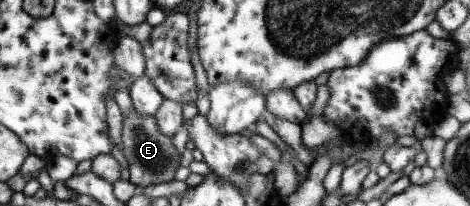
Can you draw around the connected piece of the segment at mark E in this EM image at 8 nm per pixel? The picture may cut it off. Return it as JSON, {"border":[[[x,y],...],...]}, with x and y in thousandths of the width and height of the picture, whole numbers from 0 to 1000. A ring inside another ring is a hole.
{"border":[[[281,524],[274,563],[264,563],[260,621],[260,704],[257,728],[264,762],[272,777],[277,830],[277,883],[304,917],[317,898],[336,898],[370,874],[374,825],[394,786],[366,699],[366,660],[353,655],[336,626],[334,578],[330,563],[302,563]]]}

